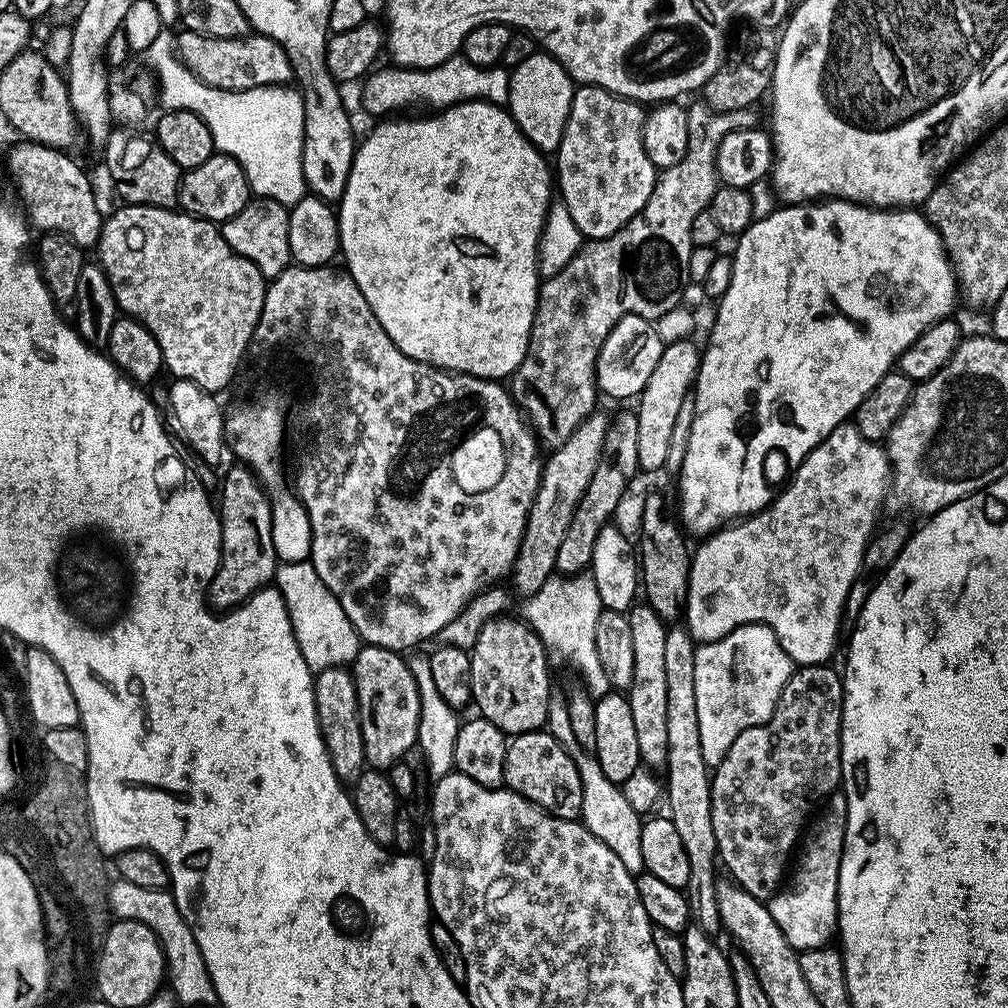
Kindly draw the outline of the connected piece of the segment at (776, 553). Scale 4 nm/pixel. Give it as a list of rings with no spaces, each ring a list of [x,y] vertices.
[[[845,422],[839,424],[833,432],[816,445],[814,451],[802,461],[791,473],[790,479],[783,485],[782,491],[767,504],[761,512],[752,516],[745,516],[727,526],[719,528],[712,535],[703,537],[700,544],[695,545],[688,565],[688,603],[686,605],[686,627],[693,640],[707,642],[717,640],[726,634],[730,634],[733,628],[739,628],[742,624],[768,624],[774,630],[781,646],[791,657],[793,665],[807,666],[810,664],[828,664],[831,661],[832,651],[840,640],[840,623],[845,623],[844,607],[846,598],[850,594],[850,586],[854,586],[857,576],[860,574],[862,558],[868,548],[868,542],[877,531],[876,515],[880,507],[886,504],[886,497],[890,492],[890,465],[887,451],[877,441],[862,438],[862,434],[855,423]]]

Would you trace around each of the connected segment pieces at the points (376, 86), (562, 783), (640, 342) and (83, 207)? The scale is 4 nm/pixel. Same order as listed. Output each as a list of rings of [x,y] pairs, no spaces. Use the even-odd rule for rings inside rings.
[[[462,54],[450,57],[446,62],[430,68],[401,68],[399,65],[387,65],[388,68],[375,69],[365,77],[361,85],[360,102],[363,110],[382,118],[402,106],[418,102],[434,104],[436,108],[452,107],[468,100],[485,100],[490,104],[507,105],[509,98],[509,73],[500,66],[482,68],[474,66]]]
[[[551,731],[524,732],[509,739],[504,767],[504,784],[529,804],[536,804],[563,820],[580,820],[582,778],[572,754],[559,744]]]
[[[624,316],[610,330],[606,342],[596,359],[596,386],[601,393],[613,396],[616,400],[628,400],[639,397],[640,391],[650,382],[654,366],[664,353],[664,342],[658,336],[653,321],[641,316]]]
[[[17,142],[7,149],[6,160],[8,168],[12,171],[12,180],[24,199],[22,212],[29,225],[37,228],[40,234],[59,234],[73,240],[79,248],[85,250],[95,249],[100,243],[100,229],[102,227],[102,215],[100,208],[96,205],[96,192],[88,181],[88,176],[68,157],[67,151],[51,148],[45,144],[34,144],[31,142]]]

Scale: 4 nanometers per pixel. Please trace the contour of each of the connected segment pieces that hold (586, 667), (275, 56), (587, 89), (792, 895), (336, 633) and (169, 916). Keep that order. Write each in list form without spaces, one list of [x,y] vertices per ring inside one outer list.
[[[589,571],[577,574],[554,574],[545,582],[540,589],[532,596],[525,597],[520,603],[519,615],[525,623],[531,625],[545,647],[551,648],[564,660],[573,662],[580,676],[583,687],[594,694],[603,694],[609,691],[610,685],[606,678],[606,670],[602,670],[600,659],[598,658],[598,646],[594,642],[594,630],[598,630],[598,618],[602,611],[599,599],[598,586],[594,583],[594,578]]]
[[[181,31],[176,36],[176,54],[199,80],[215,88],[245,92],[262,86],[284,86],[293,79],[288,52],[269,36],[249,34],[243,38],[214,38]]]
[[[581,84],[576,88],[570,102],[570,114],[566,118],[562,142],[554,153],[554,180],[558,185],[559,199],[566,210],[570,210],[570,218],[574,218],[574,226],[578,226],[578,230],[588,240],[601,240],[625,228],[630,218],[644,209],[654,190],[658,170],[650,162],[642,142],[645,115],[643,103],[627,100],[625,96],[615,96],[605,88],[593,84]]]
[[[833,795],[827,801],[823,812],[824,817],[816,825],[813,823],[803,837],[802,851],[799,853],[800,865],[796,868],[792,888],[781,887],[780,891],[767,901],[768,913],[774,918],[774,922],[778,922],[778,930],[782,930],[786,942],[790,942],[790,946],[797,950],[825,947],[831,941],[828,940],[831,936],[833,939],[838,928],[838,874],[844,849],[844,827],[848,821],[848,803],[844,795]]]
[[[308,560],[281,563],[277,567],[274,584],[280,589],[288,607],[292,629],[302,650],[302,658],[306,658],[306,666],[317,673],[327,668],[351,665],[362,647],[361,638],[350,618],[346,618],[346,610],[342,610],[338,598],[334,598],[326,582],[318,578],[318,570],[314,570],[312,563]]]
[[[116,880],[109,885],[108,903],[111,913],[117,919],[142,922],[149,926],[150,930],[154,930],[163,947],[168,986],[181,1005],[204,1004],[213,1007],[217,1003],[216,991],[209,976],[208,967],[202,958],[201,948],[188,923],[182,918],[171,891],[143,889],[142,886]]]

